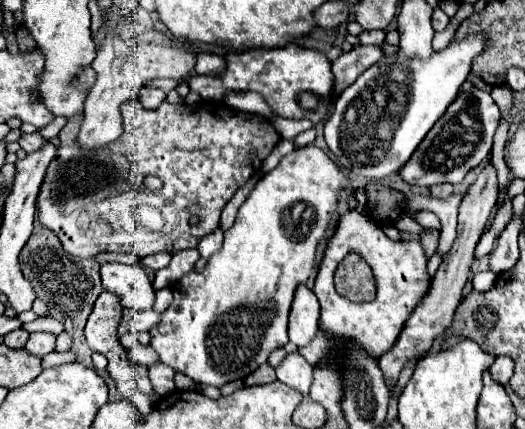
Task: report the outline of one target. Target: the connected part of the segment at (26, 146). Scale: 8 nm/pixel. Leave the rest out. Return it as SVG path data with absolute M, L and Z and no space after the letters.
M22 134L22 138L18 140L18 144L22 146L22 150L24 150L26 154L30 154L30 152L40 150L40 148L46 144L46 140L44 140L40 134Z

